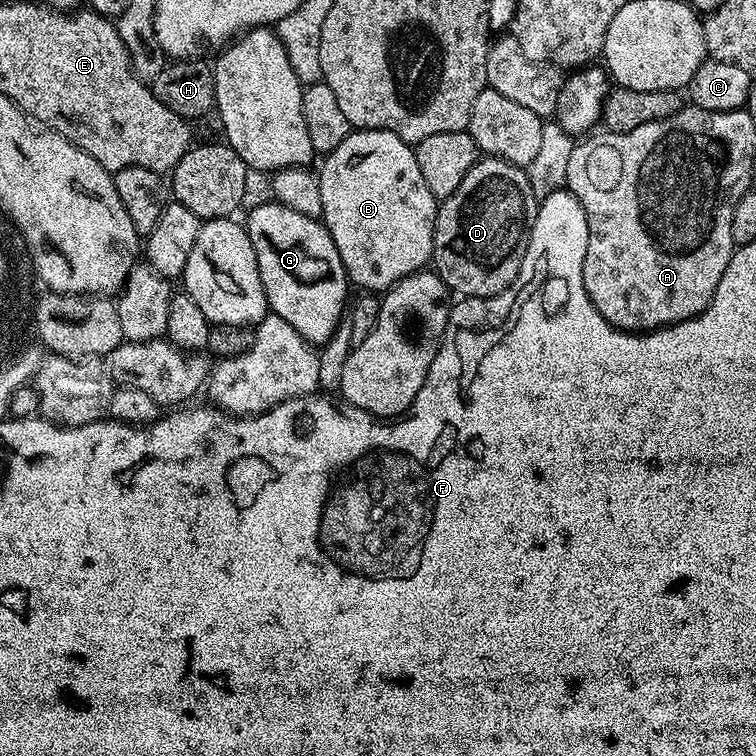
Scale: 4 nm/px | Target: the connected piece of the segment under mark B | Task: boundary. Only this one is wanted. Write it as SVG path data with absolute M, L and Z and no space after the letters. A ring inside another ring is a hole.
M353 130L342 146L327 153L323 160L324 165L318 168L322 223L330 238L334 238L349 281L360 290L380 294L393 288L402 278L421 271L432 259L438 197L430 194L430 186L426 186L426 178L422 178L422 170L418 170L413 145L382 130Z

